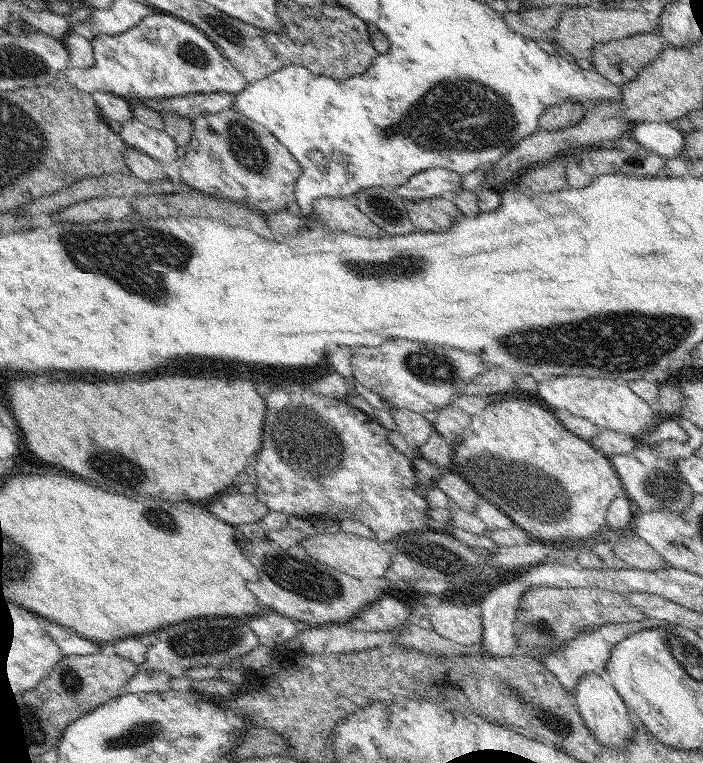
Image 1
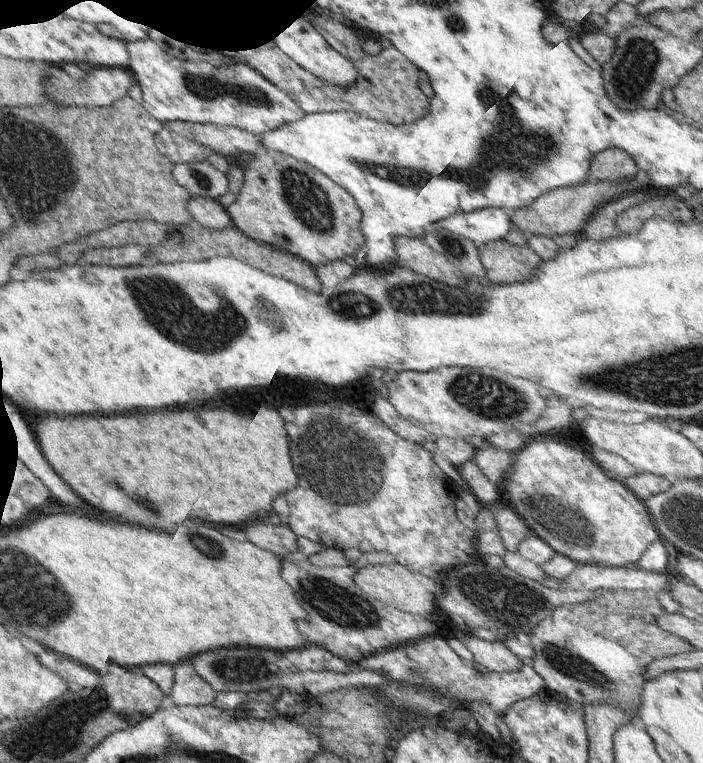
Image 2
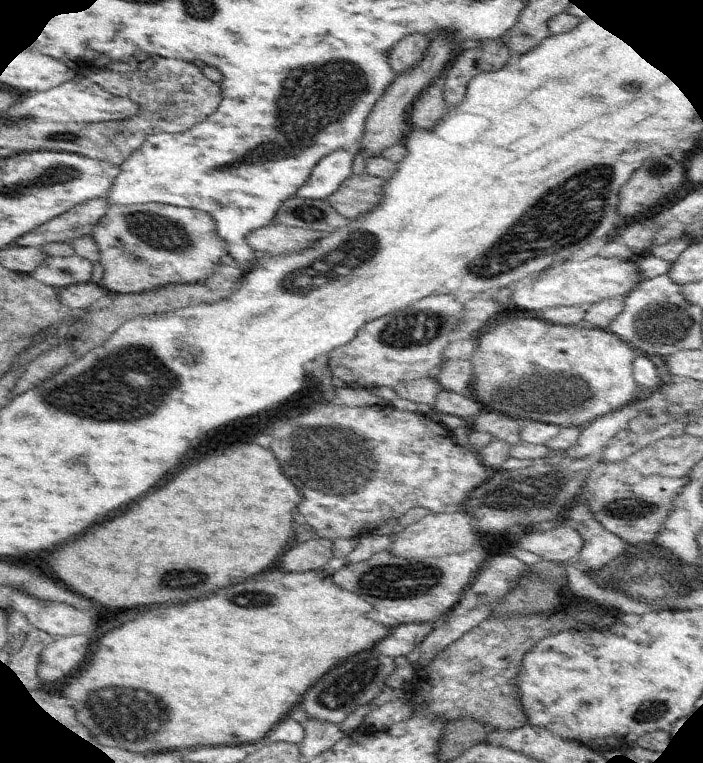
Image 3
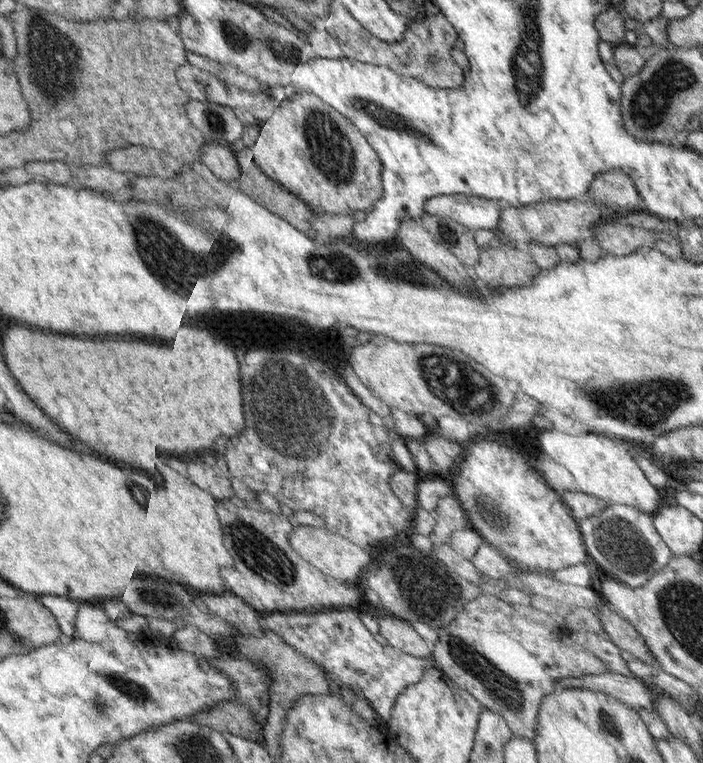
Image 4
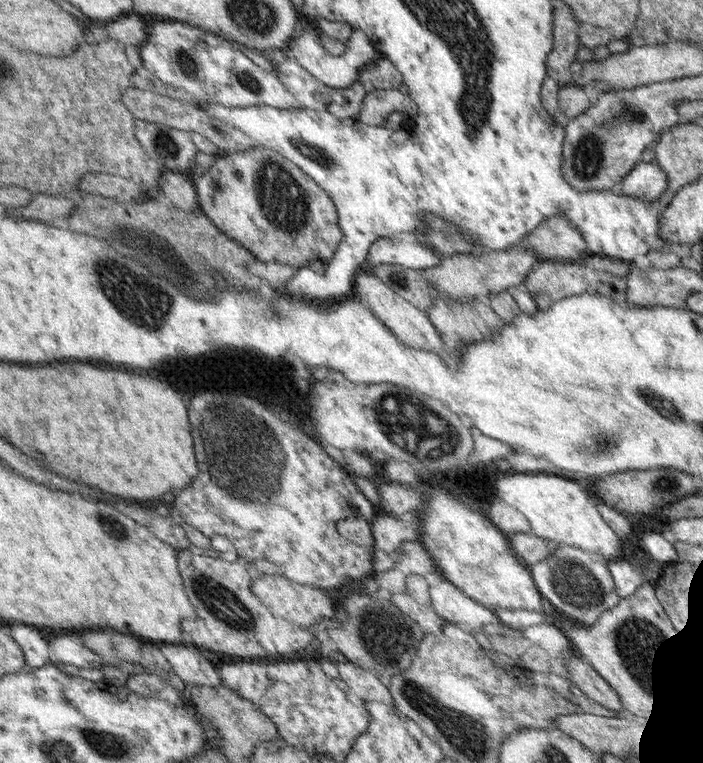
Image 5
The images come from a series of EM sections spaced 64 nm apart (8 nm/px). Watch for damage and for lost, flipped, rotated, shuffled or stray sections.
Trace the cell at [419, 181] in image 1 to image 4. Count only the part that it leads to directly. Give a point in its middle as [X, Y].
[475, 214]

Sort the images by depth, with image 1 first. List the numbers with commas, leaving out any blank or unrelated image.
1, 3, 2, 4, 5

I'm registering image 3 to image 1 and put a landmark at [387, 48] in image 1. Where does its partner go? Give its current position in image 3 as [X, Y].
[220, 70]

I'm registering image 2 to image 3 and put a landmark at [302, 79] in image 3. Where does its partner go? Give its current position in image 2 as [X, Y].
[511, 122]

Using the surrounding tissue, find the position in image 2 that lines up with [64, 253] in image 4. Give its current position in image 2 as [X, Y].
[81, 342]

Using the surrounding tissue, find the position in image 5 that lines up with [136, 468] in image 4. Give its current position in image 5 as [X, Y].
[96, 492]

